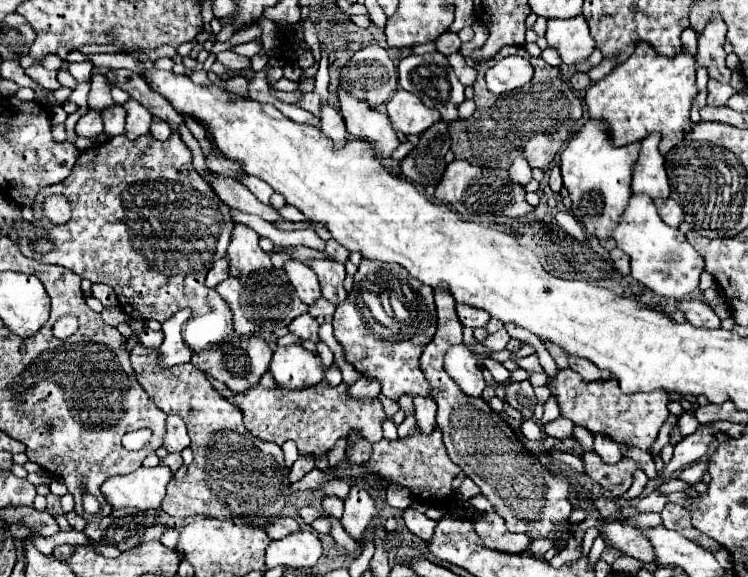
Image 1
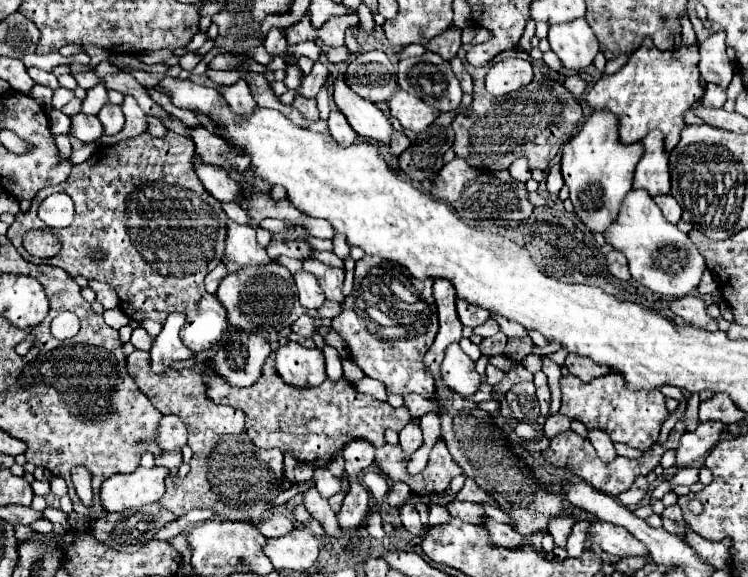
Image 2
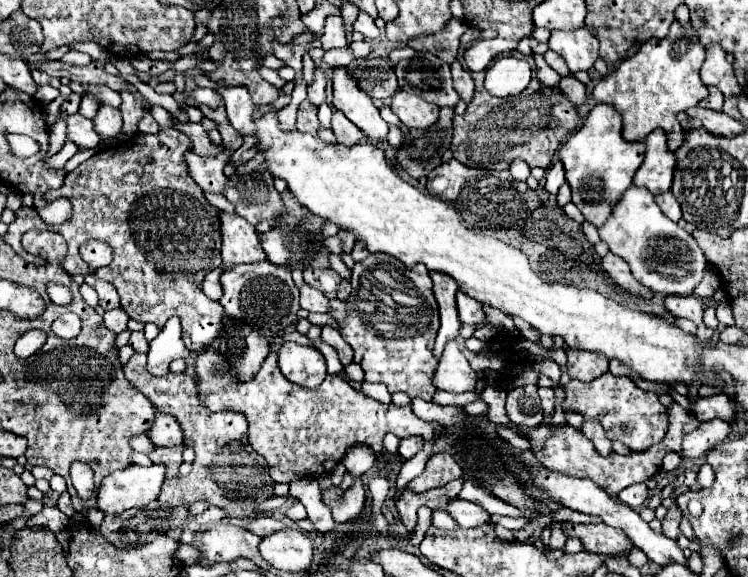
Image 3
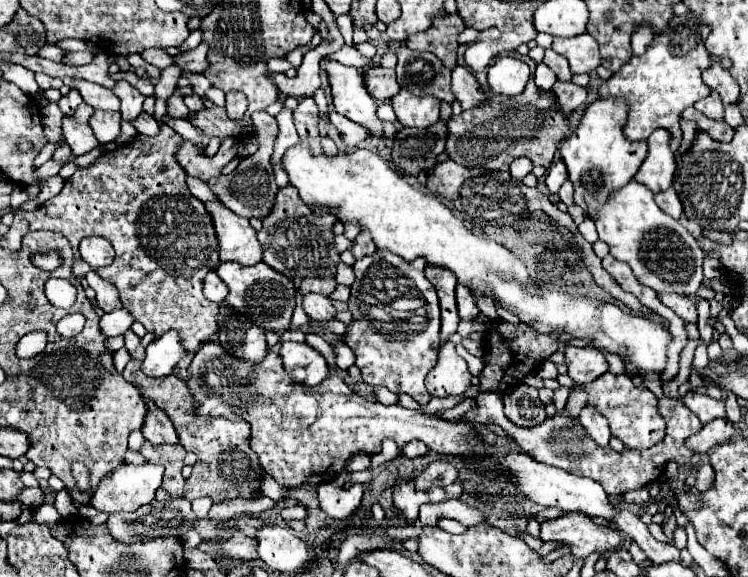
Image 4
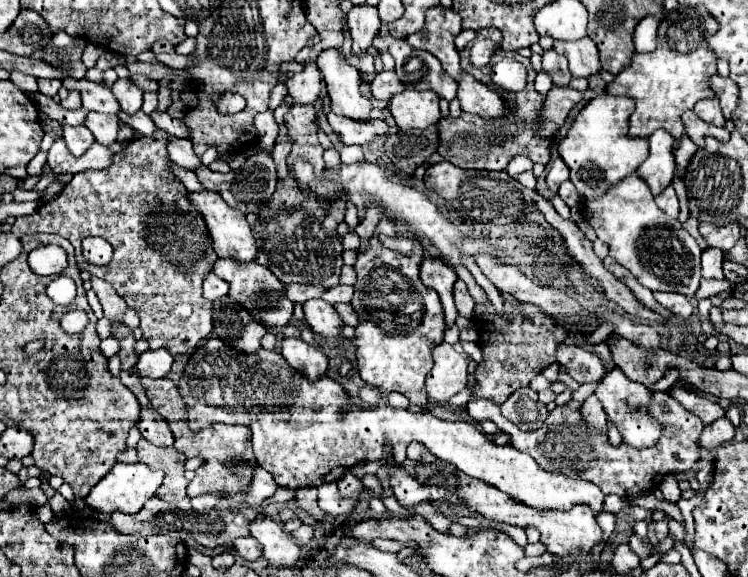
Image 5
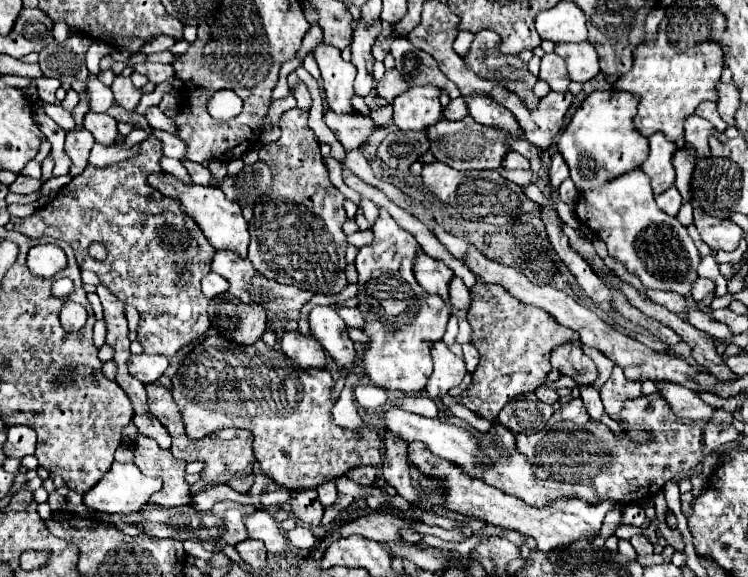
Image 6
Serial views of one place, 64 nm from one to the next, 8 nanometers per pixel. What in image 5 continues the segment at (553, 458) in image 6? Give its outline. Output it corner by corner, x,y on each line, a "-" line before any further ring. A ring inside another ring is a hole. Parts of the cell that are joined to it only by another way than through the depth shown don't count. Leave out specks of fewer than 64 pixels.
666,392
652,394
648,412
652,412
652,418
664,428
658,440
658,448
652,446
638,450
624,442
620,446
612,446
606,434
600,436
600,432
592,432
592,428
584,424
584,418
580,416
580,402
576,400
570,400
564,406
556,406
546,422
532,432
518,430
516,424
508,422
500,414
500,406
490,400
468,402
468,416
472,420
492,420
502,432
510,434
512,446
520,452
530,454
540,464
540,468
548,468
548,472
564,472
566,476
580,476
582,480
594,482
606,496
616,494
620,498
632,498
654,490
654,486
660,484
664,476
688,472
702,456
698,438
704,424
694,414
680,408
680,404
676,404

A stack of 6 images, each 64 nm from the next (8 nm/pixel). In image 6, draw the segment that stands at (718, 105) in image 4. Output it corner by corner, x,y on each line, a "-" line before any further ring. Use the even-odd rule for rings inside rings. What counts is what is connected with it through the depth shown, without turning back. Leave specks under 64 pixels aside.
700,102
698,108
696,108
696,116
710,120
716,130
726,130
726,128
728,128
728,126
724,124
724,120
720,118
720,114
718,114
714,102

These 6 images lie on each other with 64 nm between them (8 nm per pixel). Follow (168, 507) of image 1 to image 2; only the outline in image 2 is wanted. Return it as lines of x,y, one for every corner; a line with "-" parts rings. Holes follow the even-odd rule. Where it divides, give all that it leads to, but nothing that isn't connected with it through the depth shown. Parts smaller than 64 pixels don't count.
134,350
128,360
128,374
132,380
136,380
138,388
152,400
152,404
162,412
162,414
176,414
188,428
188,446
194,450
190,462
190,472
184,478
168,478
166,480
166,492
158,500
162,508
174,512
176,516
184,516
190,508
208,508
216,512
220,520
254,520
252,524
258,524
260,520
268,518
272,514
270,502
280,494
280,484
284,482
282,478
282,454
280,450
258,450
246,434
244,428
244,412
230,408
230,406
218,406
212,400
206,398
206,384
202,380
202,374
184,368
184,370
168,370
164,374
154,374
150,368
150,354
142,350

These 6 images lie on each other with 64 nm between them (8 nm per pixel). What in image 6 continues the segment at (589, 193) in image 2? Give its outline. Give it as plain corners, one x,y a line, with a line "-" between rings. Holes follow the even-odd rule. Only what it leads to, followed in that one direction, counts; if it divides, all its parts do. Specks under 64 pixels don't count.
596,90
574,112
572,120
564,128
558,150
564,156
570,178
578,190
590,190
602,186
606,180
622,176
648,158
648,138
640,136
634,126
634,116
640,96
620,90

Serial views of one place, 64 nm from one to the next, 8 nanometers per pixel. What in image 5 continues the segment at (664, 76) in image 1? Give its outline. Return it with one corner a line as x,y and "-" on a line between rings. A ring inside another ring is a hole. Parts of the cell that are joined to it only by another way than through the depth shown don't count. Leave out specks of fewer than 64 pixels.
680,6
678,10
672,10
658,26
656,50
646,54
636,52
630,68
620,72
616,80
608,84
606,92
616,96
624,94
636,100
636,110
630,118
630,136
648,138
654,130
664,128
676,142
682,138
684,128
680,116
686,110
692,110
700,98
714,96
708,80
718,72
718,56
708,48
706,36
712,36
716,30
716,20
712,20
704,8

